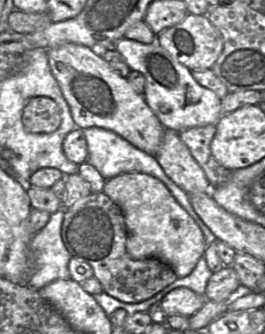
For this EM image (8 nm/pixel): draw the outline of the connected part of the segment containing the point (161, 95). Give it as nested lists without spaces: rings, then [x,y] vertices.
[[[123,37],[116,42],[114,50],[122,55],[131,70],[138,71],[145,77],[144,99],[165,129],[181,132],[188,128],[216,125],[221,118],[221,99],[216,93],[201,86],[193,78],[192,71],[174,59],[156,41],[143,44]]]

